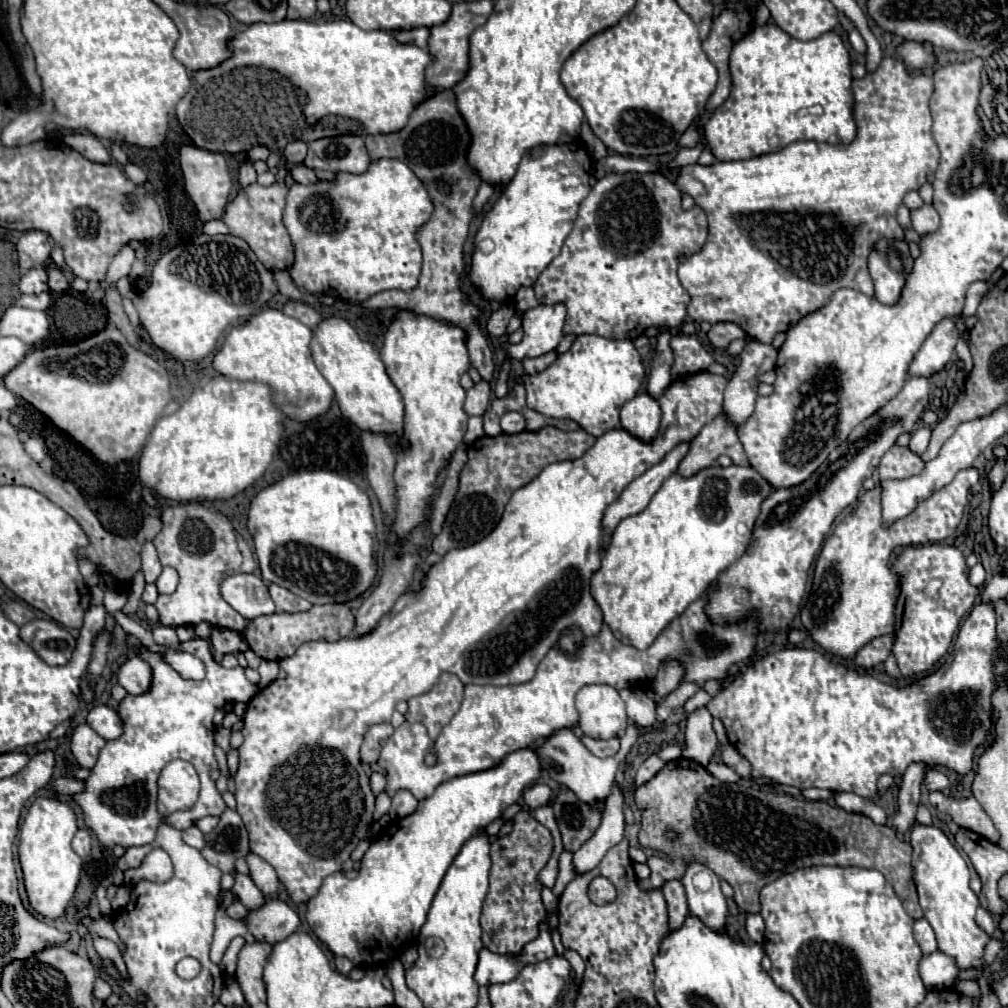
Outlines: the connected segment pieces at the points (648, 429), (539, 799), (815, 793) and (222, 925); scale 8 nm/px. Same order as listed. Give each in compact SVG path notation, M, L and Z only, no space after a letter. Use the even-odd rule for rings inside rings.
M638 394L628 400L620 410L620 426L634 434L634 438L642 438L642 442L650 442L660 428L660 406L648 394Z
M534 784L534 786L530 786L530 788L524 790L522 798L524 798L524 806L538 808L538 806L544 806L544 804L550 802L552 790L548 786L544 786L544 784Z
M806 788L806 790L802 790L802 796L806 800L832 800L834 792L832 790L820 790L820 788Z
M220 908L216 912L216 932L214 932L214 942L212 942L212 950L210 950L210 960L214 964L220 964L230 940L236 936L242 936L248 943L255 941L244 922L230 918L226 914L226 910Z

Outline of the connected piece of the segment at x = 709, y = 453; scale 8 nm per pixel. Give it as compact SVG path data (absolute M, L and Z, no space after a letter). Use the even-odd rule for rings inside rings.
M718 414L718 418L714 418L714 422L706 424L698 432L698 436L692 440L690 452L680 462L678 474L692 476L702 468L712 466L712 462L720 454L730 456L734 464L742 464L742 466L748 464L748 460L744 460L744 448L736 434L736 424L732 424L726 418L726 414Z

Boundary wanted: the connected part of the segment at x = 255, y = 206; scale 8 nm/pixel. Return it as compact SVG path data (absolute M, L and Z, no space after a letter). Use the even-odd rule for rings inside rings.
M276 182L268 188L260 184L250 184L242 188L234 200L224 204L218 216L222 222L226 222L226 226L230 228L230 234L246 240L248 246L254 250L256 258L272 272L288 270L294 264L294 248L286 232L286 226L282 224L286 194L288 194L288 188L284 186L284 182Z

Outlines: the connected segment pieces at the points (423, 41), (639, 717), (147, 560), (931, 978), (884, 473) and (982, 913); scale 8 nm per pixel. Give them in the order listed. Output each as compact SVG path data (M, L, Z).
M412 28L412 30L398 30L394 32L398 42L408 42L408 44L416 44L420 48L428 48L428 36L430 30L428 28Z
M626 688L620 690L622 700L626 702L628 718L640 726L650 726L656 722L656 702L648 696L642 694L638 688Z
M146 542L144 548L142 548L142 572L144 572L146 584L156 582L158 574L162 572L162 566L158 562L158 556L156 556L156 550L154 550L152 542Z
M938 950L920 960L920 978L926 988L950 988L956 974L954 960Z
M892 446L882 456L878 474L880 474L880 478L908 478L908 476L918 474L922 470L922 466L924 466L924 462L920 460L920 456L916 456L908 448Z
M980 906L980 908L978 908L978 912L976 912L976 924L992 936L992 932L994 932L994 920L992 920L990 912L988 912L988 910L984 910L982 906Z

